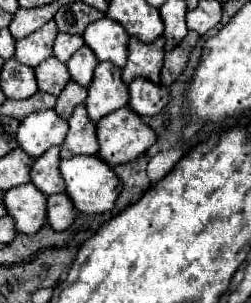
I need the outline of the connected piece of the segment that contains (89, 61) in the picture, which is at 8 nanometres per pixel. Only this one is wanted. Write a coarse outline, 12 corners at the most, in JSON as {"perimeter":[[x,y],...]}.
{"perimeter":[[85,45],[67,61],[73,81],[87,87],[97,61]]}

